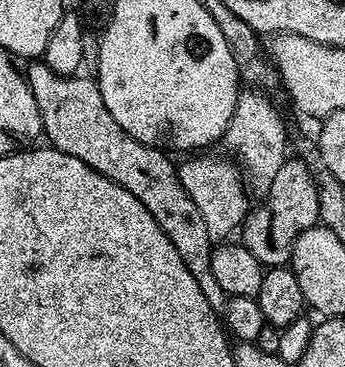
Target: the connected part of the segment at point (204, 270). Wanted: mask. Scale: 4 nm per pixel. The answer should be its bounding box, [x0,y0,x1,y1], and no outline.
[26,62,226,309]

